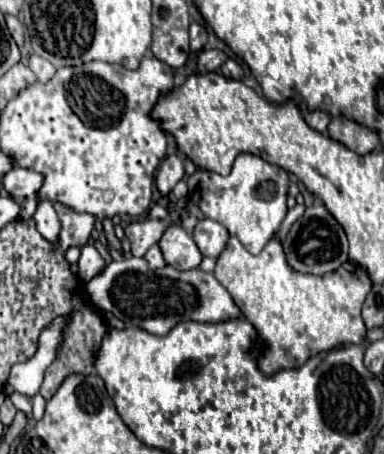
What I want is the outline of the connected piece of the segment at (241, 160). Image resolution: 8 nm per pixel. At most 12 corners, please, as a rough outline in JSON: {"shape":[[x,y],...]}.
{"shape":[[251,153],[189,199],[253,255],[287,215],[287,171]]}

